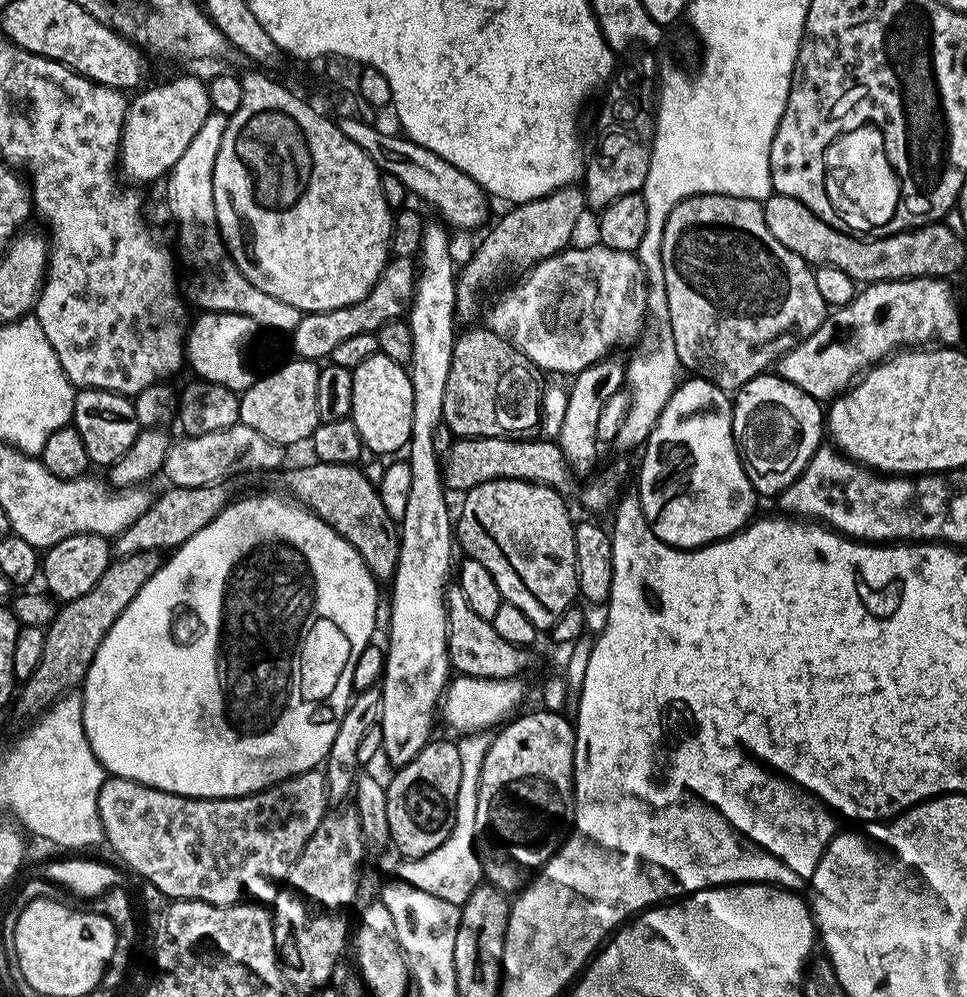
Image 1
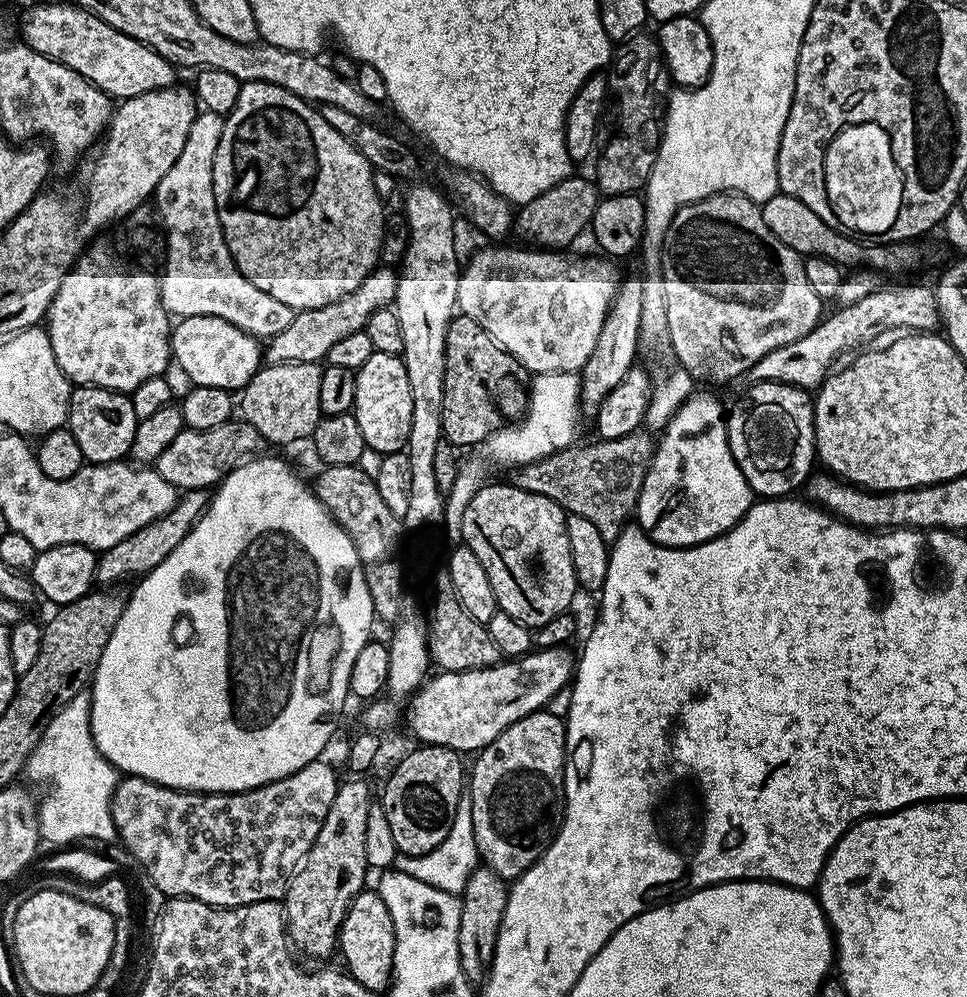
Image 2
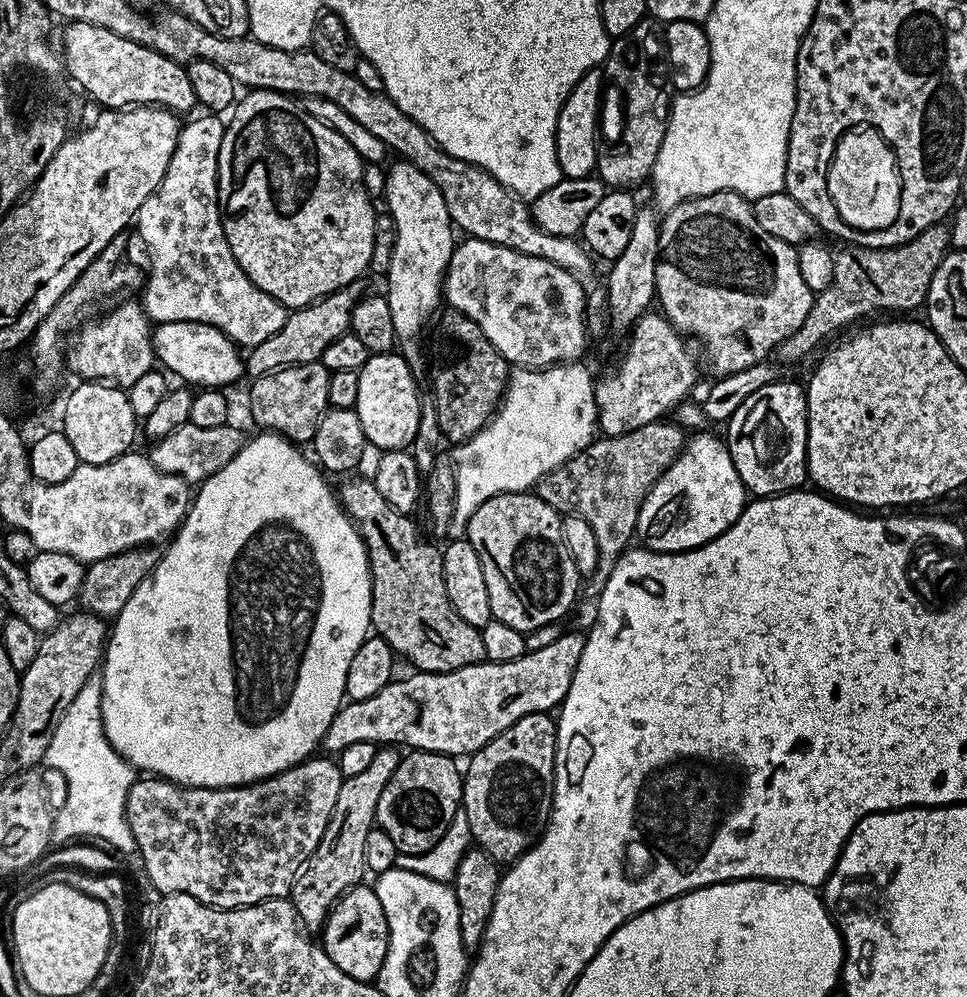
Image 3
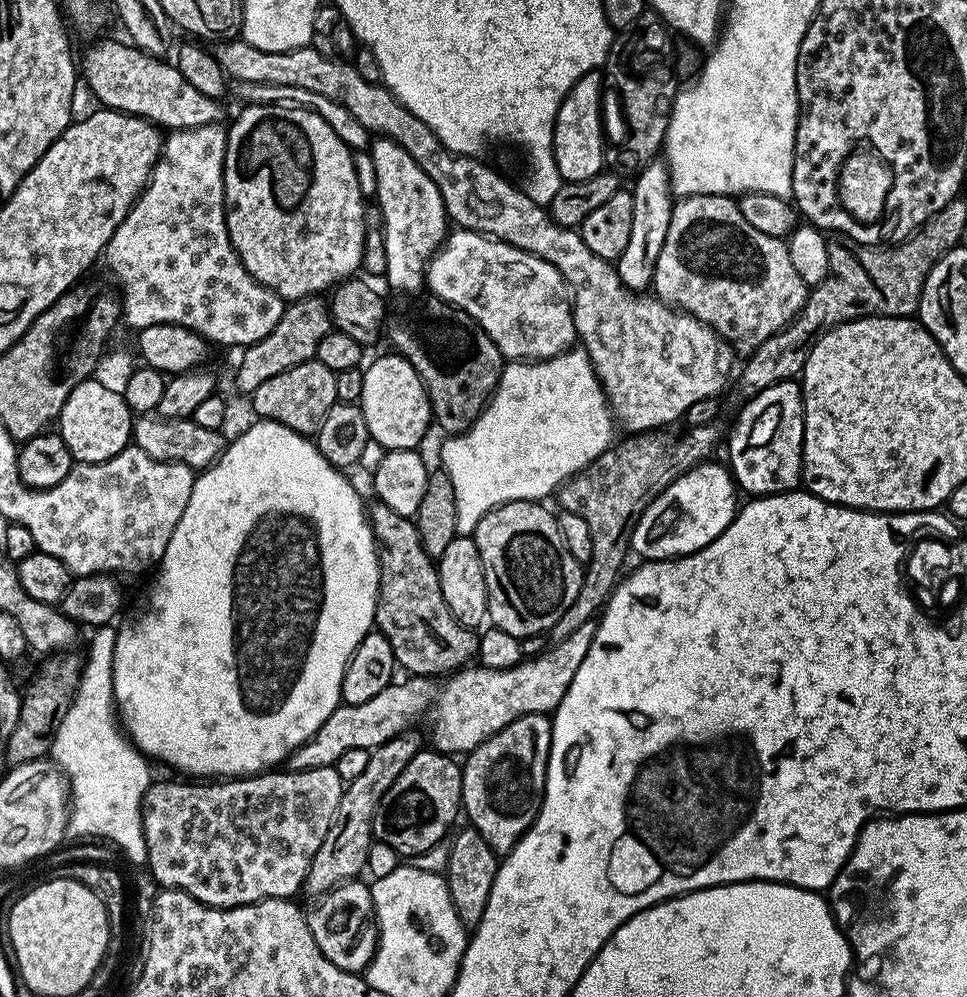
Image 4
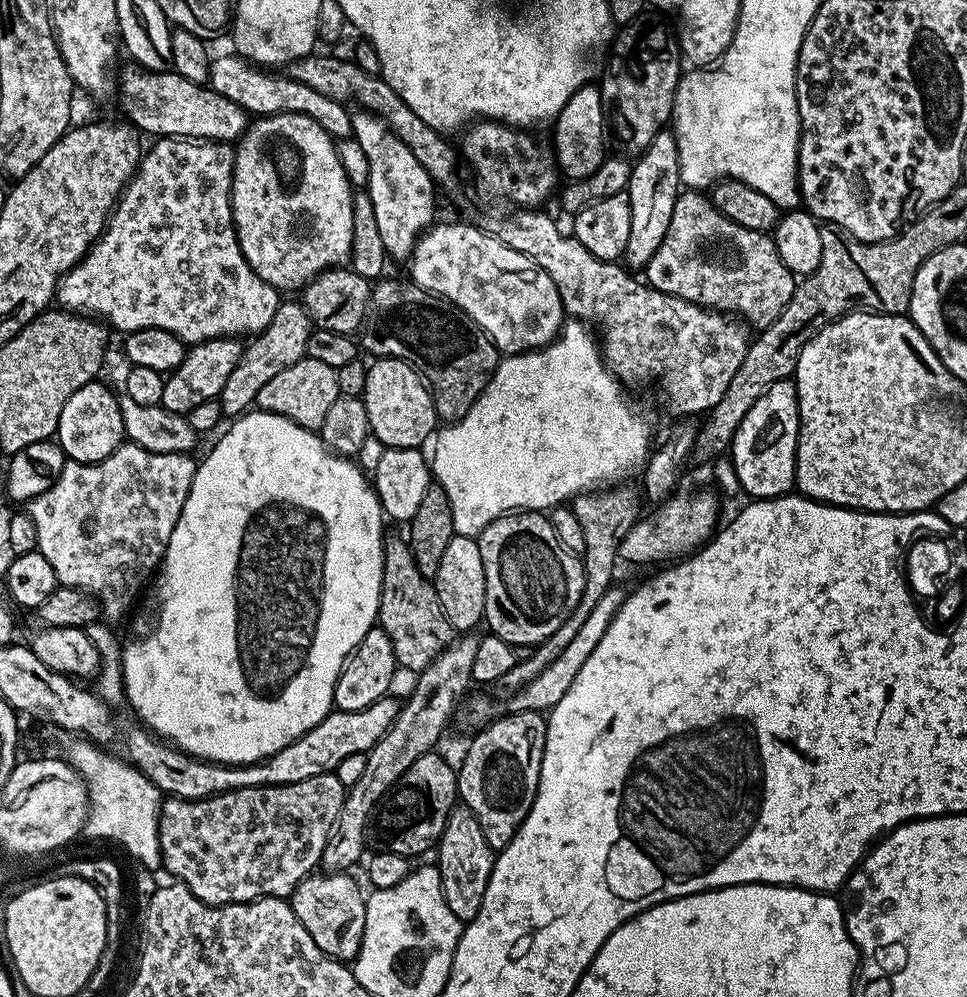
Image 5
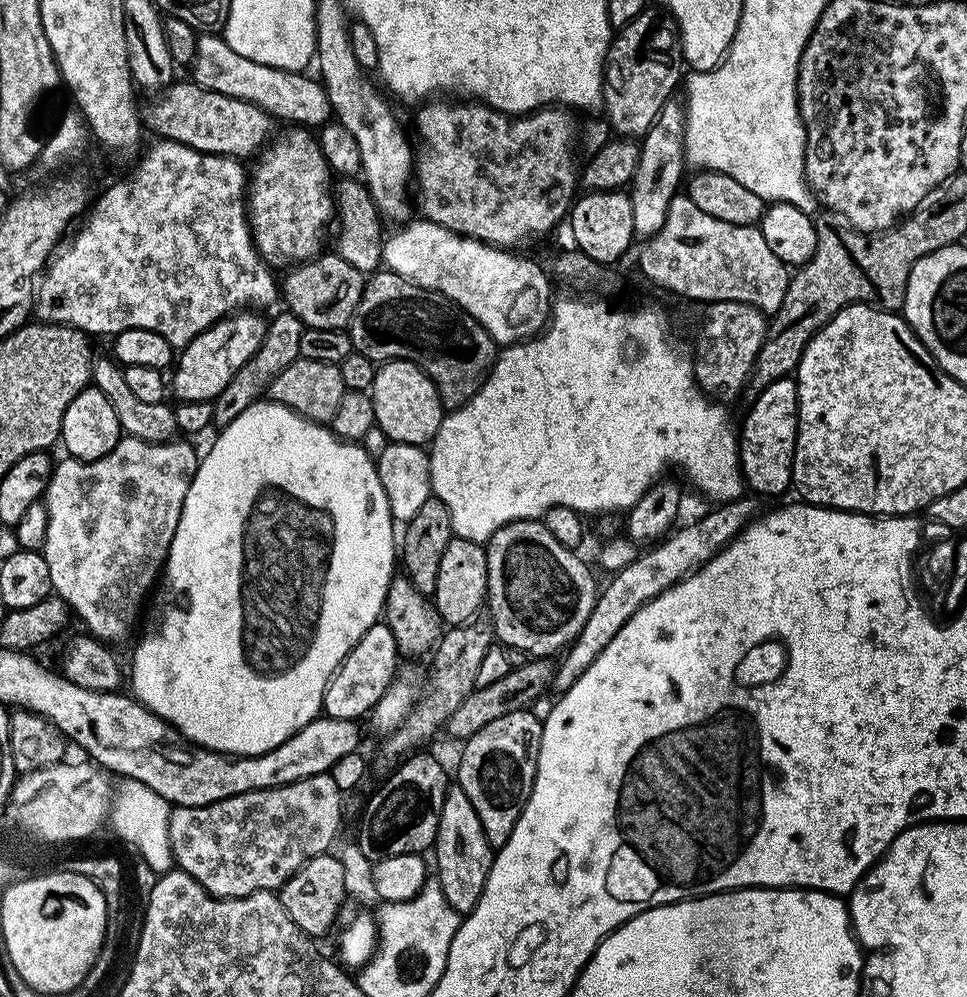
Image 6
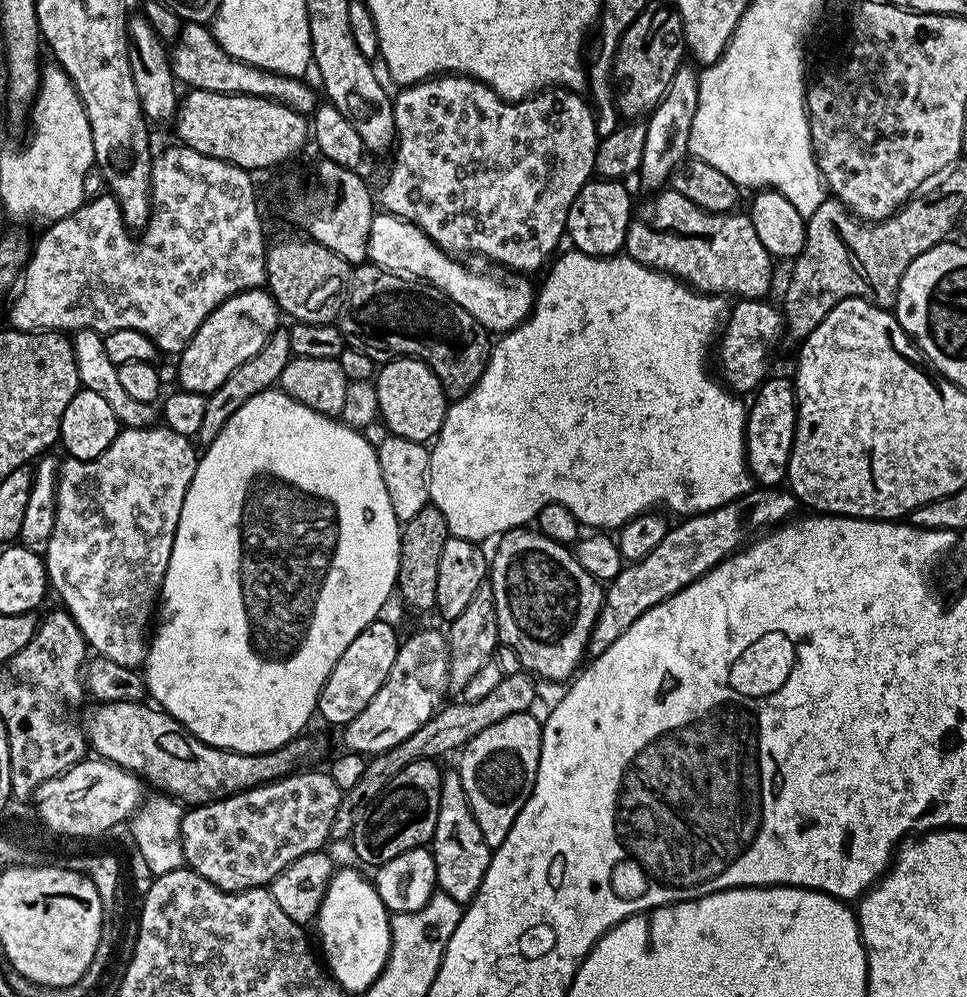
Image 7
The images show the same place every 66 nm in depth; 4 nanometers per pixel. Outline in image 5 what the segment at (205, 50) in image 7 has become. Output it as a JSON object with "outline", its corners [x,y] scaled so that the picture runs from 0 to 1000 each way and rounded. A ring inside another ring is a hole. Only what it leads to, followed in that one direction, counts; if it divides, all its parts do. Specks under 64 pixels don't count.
{"outline":[[[247,54],[240,56],[223,56],[219,61],[219,69],[215,75],[215,84],[222,92],[238,98],[246,107],[262,117],[282,116],[299,112],[300,114],[316,114],[333,126],[341,135],[349,139],[359,139],[364,136],[364,117],[361,109],[353,101],[337,98],[337,94],[329,94],[329,90],[321,90],[312,82],[302,80],[296,74],[285,70],[274,70],[269,66],[262,66],[253,57]]]}

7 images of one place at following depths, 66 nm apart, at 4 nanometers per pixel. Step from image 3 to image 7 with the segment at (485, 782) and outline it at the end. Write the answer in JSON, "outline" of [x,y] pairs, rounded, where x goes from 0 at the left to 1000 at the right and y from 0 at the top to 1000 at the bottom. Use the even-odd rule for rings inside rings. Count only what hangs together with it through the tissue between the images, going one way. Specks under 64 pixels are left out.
{"outline":[[[549,713],[527,716],[527,720],[503,728],[503,732],[481,746],[475,755],[478,792],[482,792],[490,824],[494,824],[494,832],[498,832],[498,841],[503,841],[503,849],[510,853],[523,845],[523,837],[527,837],[532,820],[536,820],[540,808],[544,808],[554,783],[563,731],[559,723],[550,717]]]}

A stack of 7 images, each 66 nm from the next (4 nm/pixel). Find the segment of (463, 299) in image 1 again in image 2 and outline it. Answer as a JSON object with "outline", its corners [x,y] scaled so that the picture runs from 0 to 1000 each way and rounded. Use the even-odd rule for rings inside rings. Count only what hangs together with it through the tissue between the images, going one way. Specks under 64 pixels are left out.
{"outline":[[[593,175],[577,183],[569,191],[556,195],[548,203],[537,206],[532,217],[532,229],[539,233],[546,241],[551,241],[551,246],[563,251],[583,251],[586,245],[592,245],[600,236],[605,236],[606,230],[612,224],[612,216],[617,205],[623,200],[623,194],[616,187],[615,180],[599,175]]]}

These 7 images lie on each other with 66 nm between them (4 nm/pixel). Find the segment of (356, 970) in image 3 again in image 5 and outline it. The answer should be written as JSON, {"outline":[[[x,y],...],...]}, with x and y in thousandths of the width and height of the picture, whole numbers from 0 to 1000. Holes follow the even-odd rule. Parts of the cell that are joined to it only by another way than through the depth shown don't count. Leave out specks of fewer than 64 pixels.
{"outline":[[[359,874],[335,875],[316,880],[304,892],[300,906],[308,925],[316,929],[316,937],[325,941],[329,953],[353,965],[368,962],[374,949],[378,929],[377,896],[372,896],[368,883]]]}

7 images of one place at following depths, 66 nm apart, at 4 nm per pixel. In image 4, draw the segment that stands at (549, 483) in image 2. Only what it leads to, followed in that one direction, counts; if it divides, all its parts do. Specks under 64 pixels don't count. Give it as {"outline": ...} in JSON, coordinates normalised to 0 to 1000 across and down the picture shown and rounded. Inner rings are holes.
{"outline":[[[725,423],[711,432],[716,433],[700,441],[686,437],[688,434],[683,431],[650,436],[645,439],[649,441],[634,444],[615,463],[579,486],[578,509],[589,516],[598,516],[610,532],[610,564],[603,571],[598,600],[594,600],[585,616],[573,624],[569,635],[572,643],[589,640],[598,628],[624,611],[643,581],[645,561],[651,558],[654,537],[670,505],[680,499],[680,495],[685,495],[685,491],[697,484],[705,473],[711,473],[719,465],[729,464],[744,445],[746,448],[751,437],[751,429],[745,423]]]}

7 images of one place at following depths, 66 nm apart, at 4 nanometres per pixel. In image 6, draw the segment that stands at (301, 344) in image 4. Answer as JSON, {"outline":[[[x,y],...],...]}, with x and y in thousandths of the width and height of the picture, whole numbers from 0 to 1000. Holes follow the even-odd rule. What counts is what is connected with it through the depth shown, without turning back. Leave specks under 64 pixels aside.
{"outline":[[[291,311],[285,318],[280,318],[276,322],[274,338],[271,339],[267,351],[263,352],[254,367],[250,367],[250,371],[246,371],[246,375],[242,375],[238,383],[234,383],[234,391],[230,391],[230,395],[225,395],[219,402],[219,423],[224,430],[230,431],[238,423],[242,423],[242,419],[246,419],[250,411],[257,409],[276,394],[279,383],[284,377],[292,375],[292,371],[300,367],[300,363],[311,360],[308,343],[314,331],[315,328],[310,324],[310,320],[297,311]]]}

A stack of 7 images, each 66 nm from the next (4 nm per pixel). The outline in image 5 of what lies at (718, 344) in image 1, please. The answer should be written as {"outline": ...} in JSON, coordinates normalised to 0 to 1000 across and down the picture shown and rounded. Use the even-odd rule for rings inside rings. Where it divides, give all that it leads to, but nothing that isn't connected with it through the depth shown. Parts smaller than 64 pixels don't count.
{"outline":[[[720,191],[704,192],[701,203],[697,203],[697,219],[693,219],[693,231],[689,231],[685,247],[680,247],[676,259],[672,259],[668,281],[688,295],[697,295],[701,299],[709,299],[728,309],[750,315],[764,315],[782,331],[794,329],[796,323],[800,323],[809,311],[813,311],[825,284],[824,278],[819,276],[809,259],[805,259],[805,251],[797,236],[763,227],[763,223],[744,213],[731,196]]]}

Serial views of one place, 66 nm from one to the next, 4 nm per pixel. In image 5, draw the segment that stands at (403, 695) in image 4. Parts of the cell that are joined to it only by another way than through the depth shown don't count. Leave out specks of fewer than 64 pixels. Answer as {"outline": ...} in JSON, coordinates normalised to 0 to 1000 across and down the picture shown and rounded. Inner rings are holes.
{"outline":[[[398,700],[378,708],[378,712],[353,714],[344,712],[339,715],[329,728],[316,732],[312,740],[292,748],[282,758],[277,758],[268,766],[223,766],[219,762],[207,762],[196,758],[173,742],[165,741],[160,734],[148,728],[140,728],[124,742],[123,753],[127,761],[139,769],[159,788],[165,791],[171,799],[184,802],[212,802],[231,794],[245,794],[267,788],[296,788],[300,784],[312,784],[329,776],[346,774],[354,760],[362,756],[380,755],[403,732],[410,722],[415,707],[408,706],[405,700]]]}

